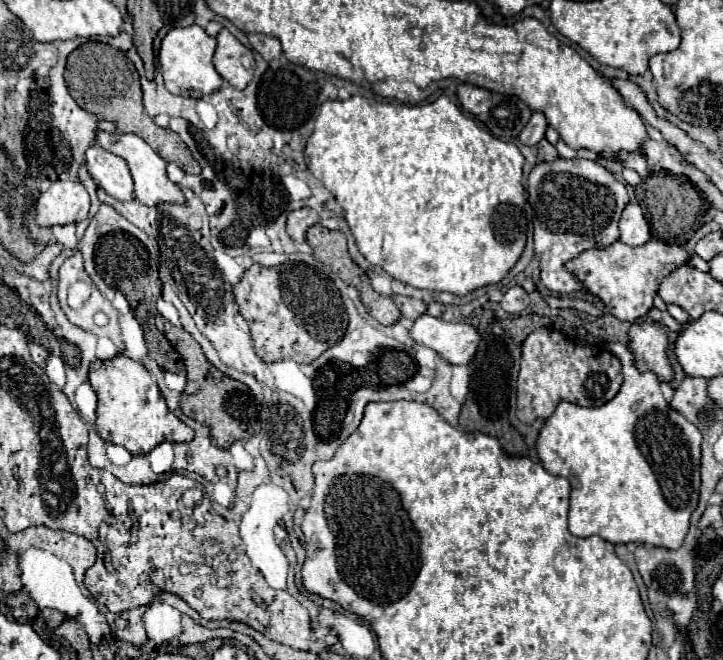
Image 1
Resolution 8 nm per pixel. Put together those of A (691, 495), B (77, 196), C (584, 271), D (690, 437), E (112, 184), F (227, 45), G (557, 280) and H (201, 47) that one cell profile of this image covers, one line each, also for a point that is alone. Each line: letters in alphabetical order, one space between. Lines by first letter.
A D
B
C
E
F
G
H

